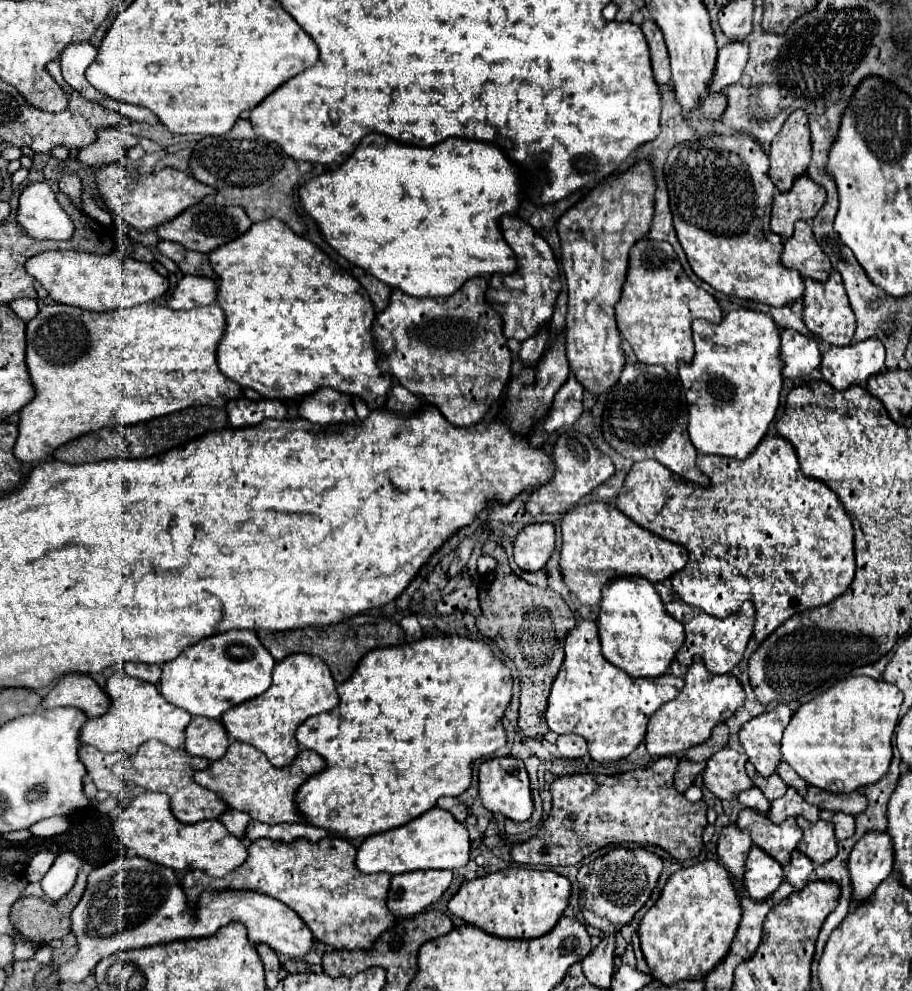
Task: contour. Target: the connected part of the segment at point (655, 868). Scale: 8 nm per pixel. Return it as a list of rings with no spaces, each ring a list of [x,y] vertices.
[[[610,849],[606,855],[582,865],[578,871],[580,885],[580,909],[588,925],[604,931],[618,933],[650,899],[664,865],[662,859],[644,849]]]

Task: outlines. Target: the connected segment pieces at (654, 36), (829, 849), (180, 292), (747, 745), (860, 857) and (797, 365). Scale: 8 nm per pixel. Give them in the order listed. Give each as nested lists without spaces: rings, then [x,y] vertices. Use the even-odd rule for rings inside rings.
[[[646,19],[642,21],[642,31],[648,39],[650,47],[650,59],[652,59],[652,69],[654,69],[654,79],[658,81],[660,87],[670,83],[670,63],[668,63],[668,53],[666,53],[666,43],[662,37],[662,31],[658,29],[656,21]]]
[[[804,817],[796,819],[800,829],[804,831],[804,837],[798,843],[798,851],[802,851],[806,857],[810,857],[816,865],[822,865],[830,861],[836,853],[836,837],[834,837],[834,825],[830,821],[816,821],[810,823]]]
[[[184,275],[172,295],[168,297],[168,307],[178,311],[188,311],[200,305],[212,305],[218,295],[218,285],[214,279],[200,275]]]
[[[776,705],[770,711],[750,719],[740,729],[740,743],[748,755],[748,761],[762,777],[770,777],[780,763],[780,739],[792,719],[792,709]]]
[[[868,831],[852,849],[848,871],[852,879],[852,897],[866,899],[894,869],[892,837],[886,831]]]
[[[794,329],[782,331],[782,357],[784,357],[784,377],[796,379],[818,369],[822,355],[814,339],[800,335]]]

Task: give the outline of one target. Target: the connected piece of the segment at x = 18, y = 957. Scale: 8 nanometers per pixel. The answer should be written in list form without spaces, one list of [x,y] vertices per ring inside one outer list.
[[[20,933],[14,935],[14,961],[28,961],[34,959],[34,953],[38,951],[38,947],[28,941],[26,937],[22,937]]]

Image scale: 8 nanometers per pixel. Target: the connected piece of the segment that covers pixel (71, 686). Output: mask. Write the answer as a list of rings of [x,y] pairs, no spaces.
[[[66,675],[56,687],[42,699],[42,709],[54,707],[76,707],[86,717],[98,717],[106,713],[110,701],[106,699],[102,687],[90,675]]]

